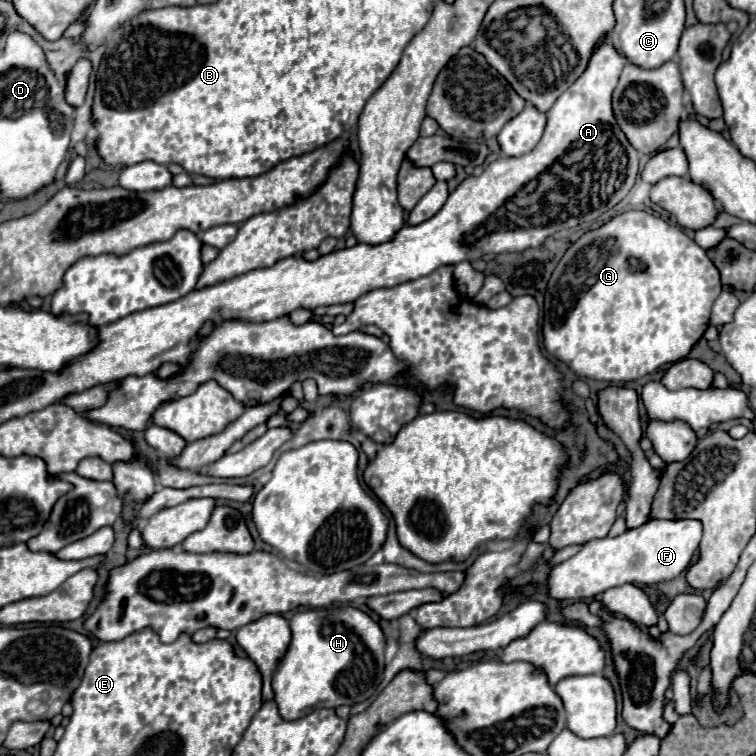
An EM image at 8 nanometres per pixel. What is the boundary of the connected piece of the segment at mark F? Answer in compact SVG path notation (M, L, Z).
M648 519L644 525L626 529L618 537L592 539L574 557L552 569L548 577L550 595L558 601L588 599L626 583L654 585L670 581L690 567L700 537L702 523L698 519Z

